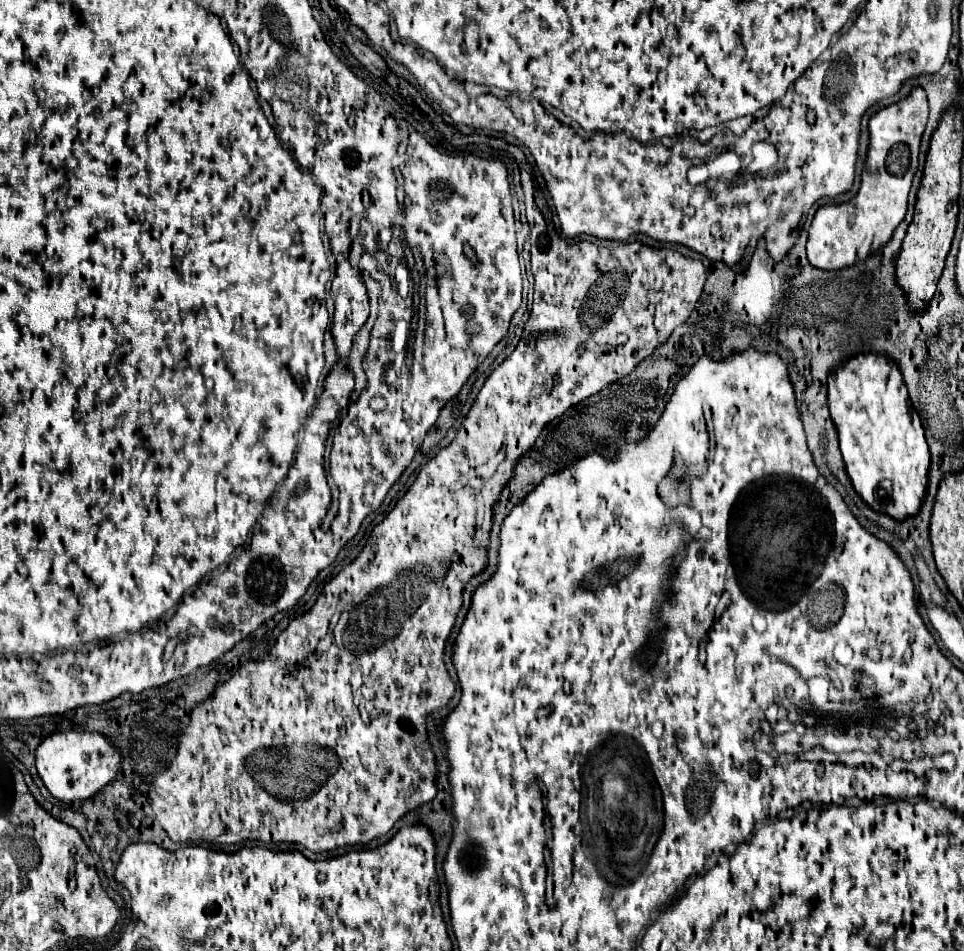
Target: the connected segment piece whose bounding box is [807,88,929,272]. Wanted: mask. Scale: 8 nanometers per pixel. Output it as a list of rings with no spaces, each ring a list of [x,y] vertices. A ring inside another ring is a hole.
[[[913,88],[911,94],[893,106],[879,110],[869,120],[869,154],[863,182],[851,202],[839,206],[819,206],[809,228],[807,258],[819,270],[841,270],[877,254],[893,236],[893,230],[905,216],[907,196],[913,174],[917,172],[917,158],[921,136],[927,126],[929,108],[923,88]]]

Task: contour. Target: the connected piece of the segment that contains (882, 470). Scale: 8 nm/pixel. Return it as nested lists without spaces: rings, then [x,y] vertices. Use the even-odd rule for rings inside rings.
[[[861,354],[843,362],[837,372],[829,376],[829,410],[839,432],[847,476],[861,500],[871,510],[883,512],[897,522],[909,516],[917,516],[917,510],[921,510],[921,500],[925,500],[931,456],[925,442],[925,430],[909,402],[907,388],[897,364],[877,354]]]

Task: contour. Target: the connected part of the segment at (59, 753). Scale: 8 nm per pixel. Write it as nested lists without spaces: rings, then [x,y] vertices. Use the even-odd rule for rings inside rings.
[[[55,732],[35,750],[35,768],[53,798],[63,802],[85,800],[119,776],[119,750],[97,732]]]

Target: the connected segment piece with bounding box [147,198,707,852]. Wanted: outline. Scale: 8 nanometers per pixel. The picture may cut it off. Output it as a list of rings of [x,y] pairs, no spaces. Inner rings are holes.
[[[527,198],[527,222],[531,226],[529,240],[531,240],[531,272],[535,278],[535,286],[533,286],[535,294],[533,294],[533,310],[525,324],[525,330],[523,330],[523,336],[521,336],[517,348],[501,366],[497,366],[489,374],[479,396],[475,398],[473,406],[465,414],[455,440],[447,448],[439,450],[437,456],[431,458],[421,468],[415,484],[397,502],[397,506],[387,514],[387,518],[373,528],[367,544],[357,554],[357,558],[323,588],[323,594],[315,602],[315,608],[311,608],[303,616],[289,622],[289,626],[277,638],[277,642],[273,644],[273,648],[269,650],[265,660],[243,664],[231,678],[227,678],[225,682],[219,682],[215,686],[209,700],[195,704],[195,708],[191,710],[187,728],[183,728],[179,734],[175,760],[171,760],[169,766],[153,778],[153,782],[149,784],[149,792],[147,792],[155,818],[159,820],[159,824],[163,826],[163,830],[167,832],[167,836],[173,842],[189,842],[189,840],[205,838],[205,840],[235,844],[235,842],[243,842],[243,840],[259,840],[259,842],[275,842],[275,844],[277,842],[301,844],[311,852],[325,852],[325,850],[333,850],[339,846],[371,842],[373,838],[387,834],[405,812],[409,812],[421,804],[427,804],[437,796],[437,764],[435,764],[435,754],[431,752],[431,740],[427,734],[425,718],[429,716],[429,712],[433,712],[441,706],[447,706],[447,702],[455,694],[455,682],[447,674],[445,660],[443,660],[445,640],[451,636],[457,612],[463,604],[465,584],[475,574],[481,574],[489,564],[487,552],[489,552],[489,534],[491,534],[491,526],[493,526],[493,504],[499,500],[507,482],[515,476],[517,460],[533,448],[533,444],[539,438],[539,434],[543,432],[543,428],[551,420],[559,418],[565,410],[581,404],[585,398],[597,394],[599,390],[603,390],[617,378],[627,376],[641,360],[651,356],[653,350],[657,346],[661,346],[671,336],[671,332],[689,318],[689,314],[693,312],[693,308],[703,292],[705,280],[707,280],[707,270],[699,260],[685,258],[683,254],[679,254],[675,250],[651,248],[641,242],[627,242],[627,244],[623,244],[623,258],[621,258],[621,256],[617,256],[615,250],[597,246],[587,240],[585,242],[583,240],[581,242],[563,240],[553,228],[549,208],[547,206],[541,208],[539,204],[529,202],[529,198]],[[599,328],[603,328],[601,336],[595,334],[595,330],[599,330]],[[585,330],[587,330],[587,336],[593,338],[589,344],[583,340]]]

